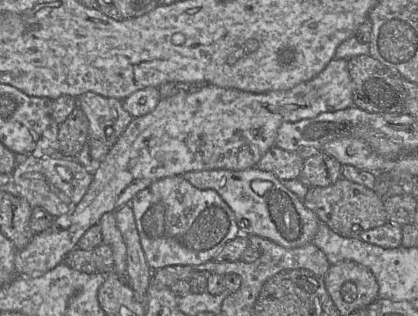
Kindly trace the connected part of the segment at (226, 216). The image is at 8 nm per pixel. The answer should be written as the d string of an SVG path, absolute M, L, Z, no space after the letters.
M182 175L154 181L138 192L129 205L146 261L152 270L211 261L226 242L241 233L233 211L215 190L198 189Z

